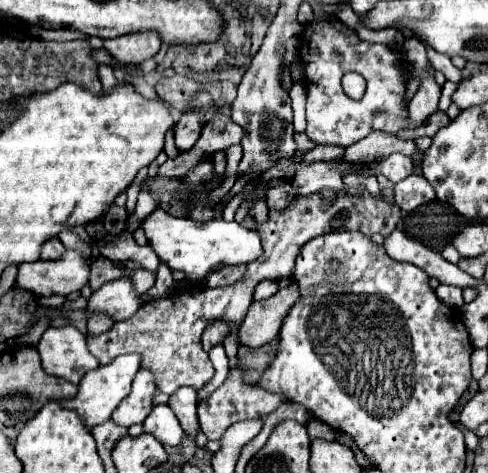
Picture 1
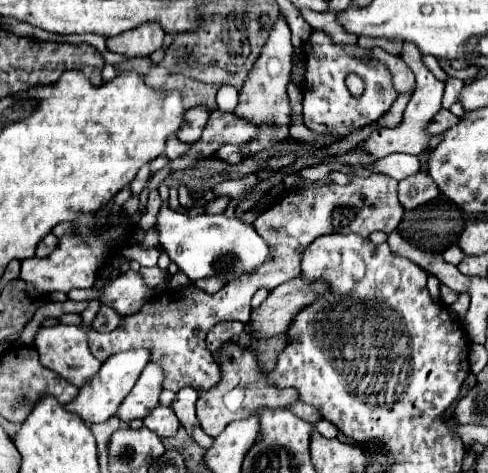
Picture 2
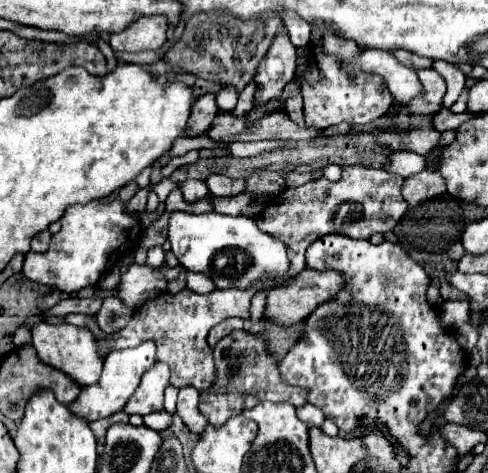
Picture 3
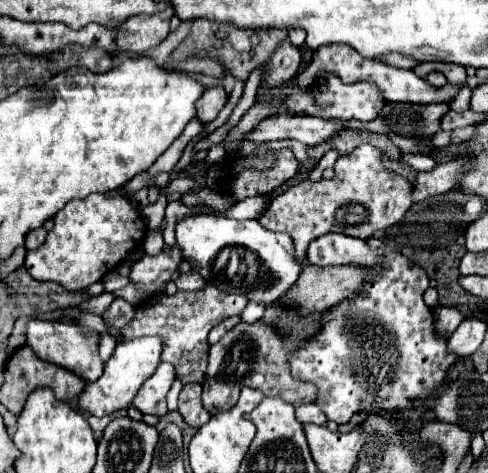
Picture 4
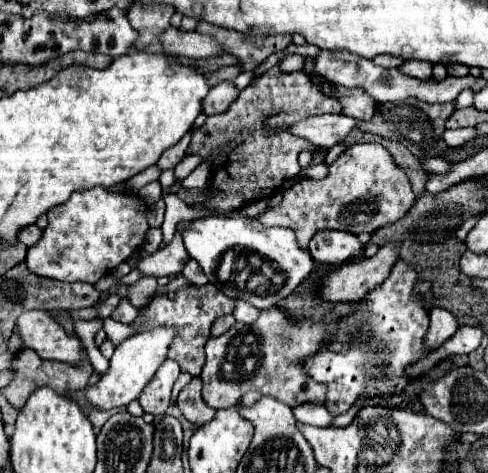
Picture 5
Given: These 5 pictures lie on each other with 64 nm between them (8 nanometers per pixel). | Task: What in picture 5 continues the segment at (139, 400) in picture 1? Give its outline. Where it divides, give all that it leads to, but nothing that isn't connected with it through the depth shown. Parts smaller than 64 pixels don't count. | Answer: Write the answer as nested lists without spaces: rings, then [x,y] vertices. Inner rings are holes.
[[[166,360],[158,368],[158,372],[146,384],[146,388],[142,390],[142,394],[138,398],[144,412],[150,412],[154,416],[166,412],[166,408],[170,406],[170,392],[172,392],[172,386],[174,386],[178,374],[180,374],[180,368],[174,360]]]

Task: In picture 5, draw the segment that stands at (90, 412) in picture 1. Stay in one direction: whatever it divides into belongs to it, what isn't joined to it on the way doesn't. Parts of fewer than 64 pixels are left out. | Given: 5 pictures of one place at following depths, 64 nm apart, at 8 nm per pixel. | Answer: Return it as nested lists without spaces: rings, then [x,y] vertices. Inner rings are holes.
[[[156,328],[152,332],[134,334],[122,344],[118,344],[114,356],[110,358],[110,368],[106,370],[106,374],[102,374],[100,380],[86,390],[86,402],[98,410],[112,410],[112,408],[128,406],[132,400],[136,400],[142,388],[152,380],[160,364],[166,360],[168,344],[172,342],[174,332],[176,330],[172,328]]]

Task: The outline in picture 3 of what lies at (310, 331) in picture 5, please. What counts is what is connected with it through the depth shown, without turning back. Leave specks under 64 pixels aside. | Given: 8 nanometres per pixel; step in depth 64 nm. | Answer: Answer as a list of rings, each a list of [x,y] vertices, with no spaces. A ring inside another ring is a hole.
[[[244,330],[232,332],[230,336],[222,338],[216,344],[214,362],[216,362],[218,380],[212,388],[208,388],[200,394],[200,404],[198,404],[204,418],[214,428],[220,428],[228,418],[232,418],[236,414],[242,414],[246,394],[252,394],[258,400],[268,400],[268,402],[288,402],[296,408],[306,402],[306,396],[304,396],[302,388],[284,384],[276,362],[272,360],[270,352],[266,350],[266,344],[264,344],[262,336],[252,336]]]

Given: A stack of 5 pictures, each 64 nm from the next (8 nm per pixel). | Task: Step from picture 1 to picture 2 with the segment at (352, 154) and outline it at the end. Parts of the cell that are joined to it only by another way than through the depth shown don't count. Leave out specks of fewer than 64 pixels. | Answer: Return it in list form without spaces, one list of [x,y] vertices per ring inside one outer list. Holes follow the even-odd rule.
[[[404,42],[404,48],[402,48],[400,58],[414,72],[414,76],[416,76],[416,90],[414,90],[414,94],[412,94],[406,110],[404,110],[404,118],[398,124],[398,128],[380,128],[380,130],[374,130],[366,140],[362,140],[356,146],[356,150],[362,150],[362,152],[370,154],[372,158],[384,158],[384,156],[394,154],[394,152],[416,154],[416,156],[422,154],[426,150],[426,142],[430,138],[426,134],[426,126],[432,120],[432,116],[440,110],[440,100],[442,100],[442,94],[444,94],[444,84],[440,80],[436,80],[434,74],[426,68],[426,64],[422,62],[422,52],[416,48],[416,44]]]

